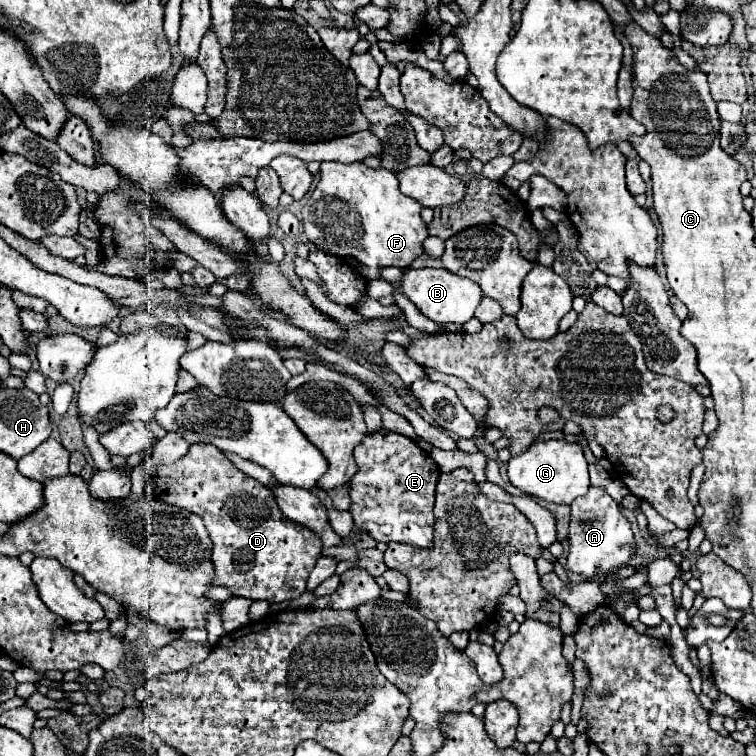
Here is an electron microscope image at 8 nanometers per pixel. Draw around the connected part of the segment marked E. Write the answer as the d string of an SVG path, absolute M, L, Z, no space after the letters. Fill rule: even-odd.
M379 429L375 433L369 433L361 445L353 451L357 473L353 475L349 487L351 507L349 513L353 517L353 523L359 531L369 533L371 539L377 543L405 543L413 547L431 547L433 545L433 503L435 503L435 485L439 479L439 467L437 463L409 437L401 433L393 433L387 429Z

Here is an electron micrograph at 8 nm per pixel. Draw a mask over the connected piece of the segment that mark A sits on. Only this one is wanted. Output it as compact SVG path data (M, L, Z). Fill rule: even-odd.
M589 487L585 497L571 503L571 525L569 525L569 557L567 567L583 577L599 577L607 571L629 565L633 555L633 533L629 521L619 513L621 507L601 487Z

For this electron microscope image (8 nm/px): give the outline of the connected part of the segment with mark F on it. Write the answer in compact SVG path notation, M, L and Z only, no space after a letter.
M321 163L319 183L301 215L305 235L317 249L355 257L361 263L361 275L369 281L379 279L383 267L411 267L423 255L423 241L429 237L421 219L421 205L399 191L395 173L369 169L365 163Z

